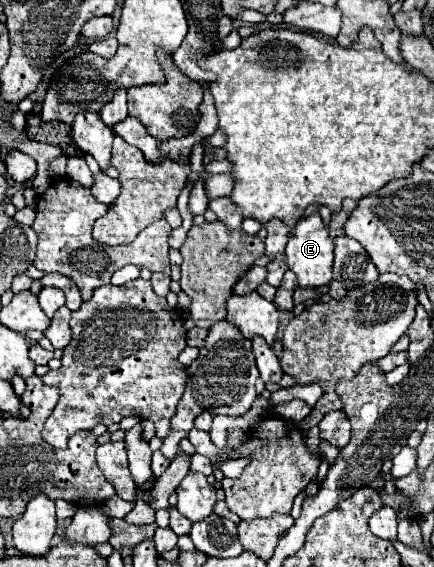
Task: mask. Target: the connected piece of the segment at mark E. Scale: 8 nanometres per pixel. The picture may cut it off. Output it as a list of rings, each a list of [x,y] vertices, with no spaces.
[[[315,212],[309,218],[297,222],[297,226],[289,234],[287,242],[287,266],[295,272],[301,288],[319,288],[331,282],[331,266],[333,266],[333,238],[329,236],[327,226],[321,216]]]

